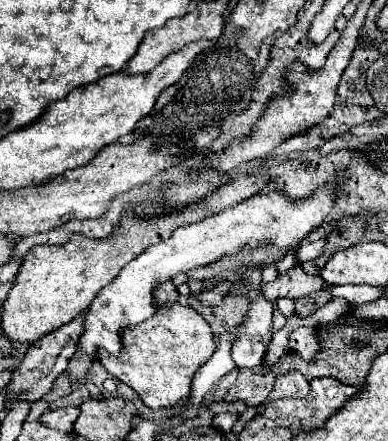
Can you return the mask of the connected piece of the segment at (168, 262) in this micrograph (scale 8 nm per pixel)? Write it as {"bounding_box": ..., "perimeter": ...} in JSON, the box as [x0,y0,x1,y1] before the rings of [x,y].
{"bounding_box":[66,183,338,379],"perimeter":[[[330,183],[326,187],[320,187],[314,193],[314,197],[300,199],[300,201],[288,201],[278,191],[270,191],[266,195],[254,195],[218,215],[206,217],[200,223],[180,227],[170,239],[162,243],[150,245],[140,257],[130,261],[112,283],[108,283],[96,295],[90,309],[84,313],[86,317],[84,333],[80,337],[78,351],[70,361],[66,373],[72,379],[86,375],[100,347],[104,347],[108,353],[118,353],[122,349],[122,341],[118,335],[120,329],[150,319],[154,315],[154,295],[152,295],[154,287],[172,279],[174,275],[214,263],[224,255],[236,255],[238,249],[246,245],[254,247],[260,243],[272,243],[278,249],[286,247],[288,251],[294,251],[296,245],[328,215],[328,211],[334,205],[336,191],[338,191],[336,183]]]}

